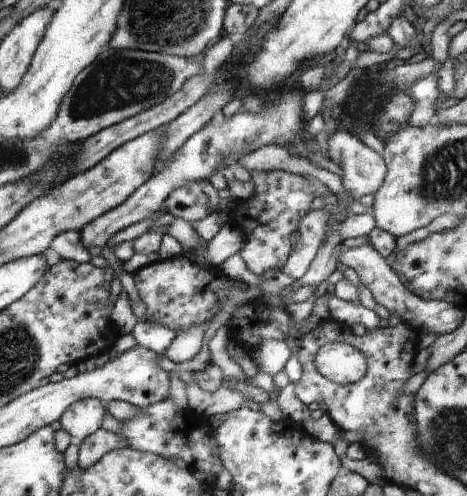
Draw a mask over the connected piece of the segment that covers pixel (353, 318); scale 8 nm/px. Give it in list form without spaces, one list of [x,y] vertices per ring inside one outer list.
[[[330,294],[327,301],[330,318],[338,320],[346,324],[364,324],[368,332],[380,330],[380,318],[373,311],[365,308],[361,303],[352,304],[352,302],[344,302],[336,295]]]

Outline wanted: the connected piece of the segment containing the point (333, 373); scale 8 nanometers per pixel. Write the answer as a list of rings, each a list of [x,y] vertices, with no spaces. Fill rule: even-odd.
[[[345,342],[323,344],[314,358],[314,366],[328,380],[343,385],[360,382],[368,372],[364,353]]]

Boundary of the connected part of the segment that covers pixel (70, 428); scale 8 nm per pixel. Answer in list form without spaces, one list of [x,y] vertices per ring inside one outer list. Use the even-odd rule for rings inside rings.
[[[94,397],[82,398],[69,406],[67,412],[60,417],[62,429],[68,431],[75,441],[81,442],[102,426],[106,416],[105,406],[105,403]]]

